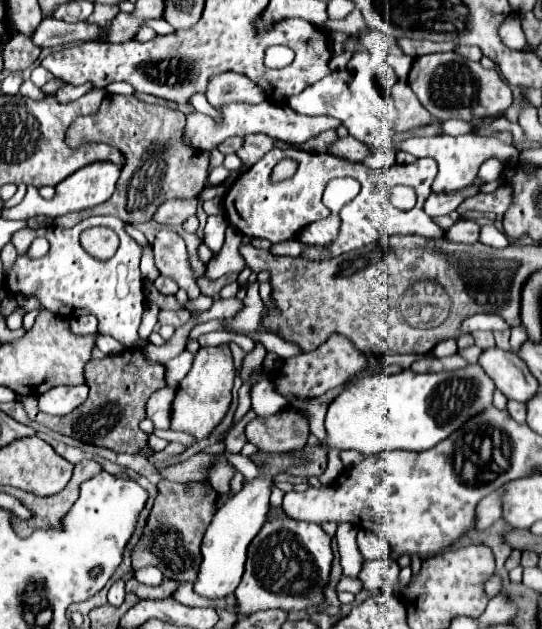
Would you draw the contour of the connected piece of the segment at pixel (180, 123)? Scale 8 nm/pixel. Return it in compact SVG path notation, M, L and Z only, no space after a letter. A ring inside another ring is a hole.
M106 95L100 105L100 111L94 115L78 117L70 131L66 131L66 143L70 147L82 147L88 141L104 141L120 149L126 157L122 175L118 179L114 195L92 209L76 211L64 217L54 219L58 227L74 227L82 219L92 215L114 215L126 223L146 223L154 217L156 209L168 199L190 199L204 189L208 179L208 151L198 151L182 143L182 131L186 117L180 111L148 105L134 95ZM130 163L130 175L128 175Z

